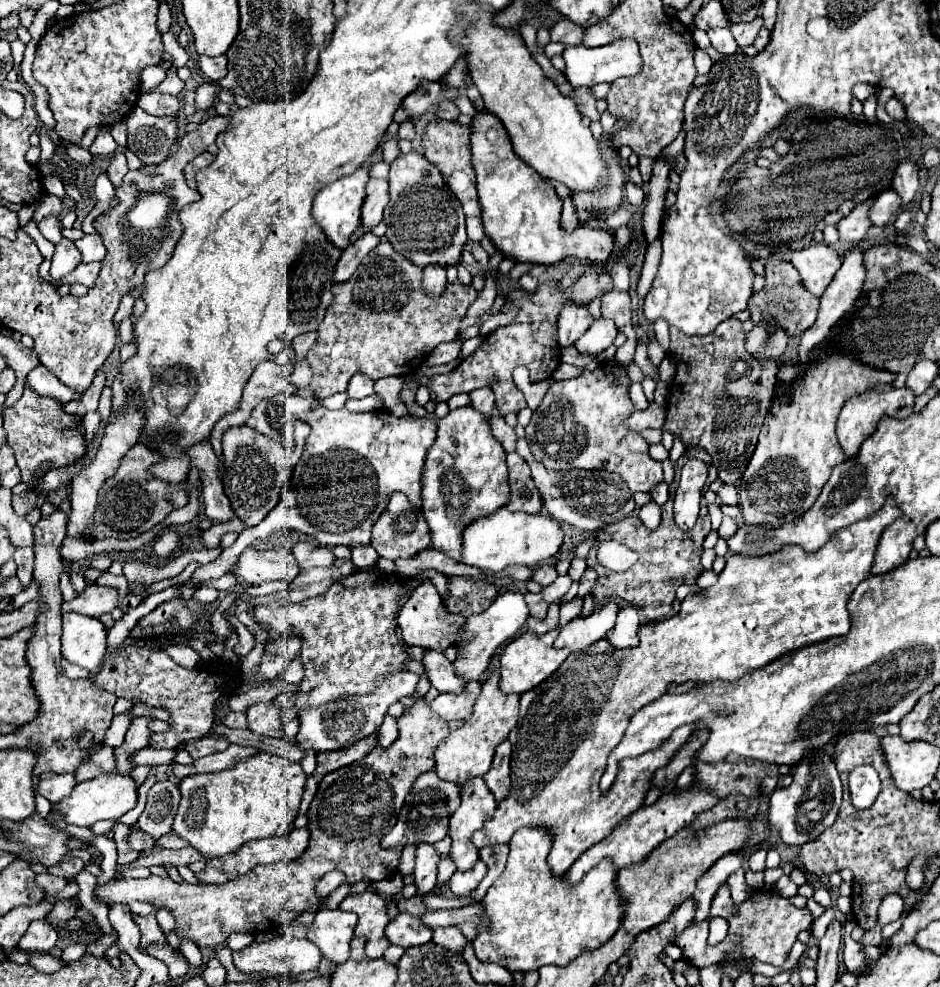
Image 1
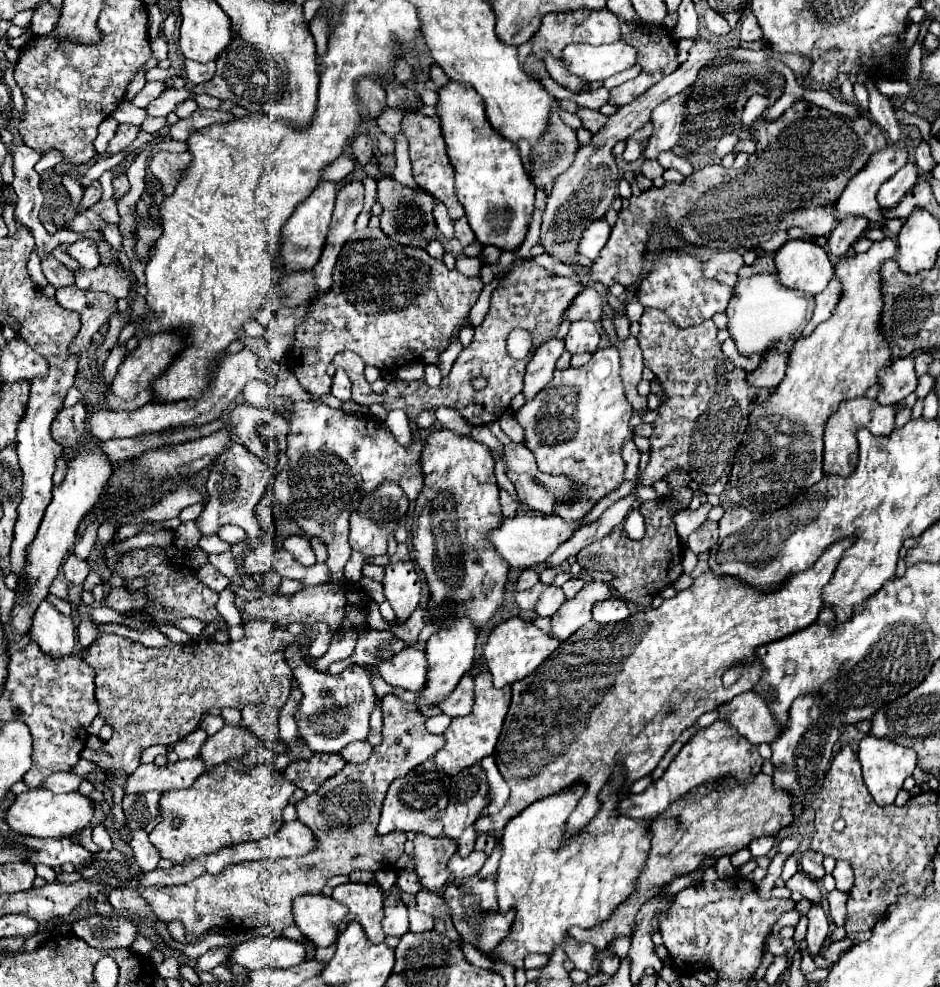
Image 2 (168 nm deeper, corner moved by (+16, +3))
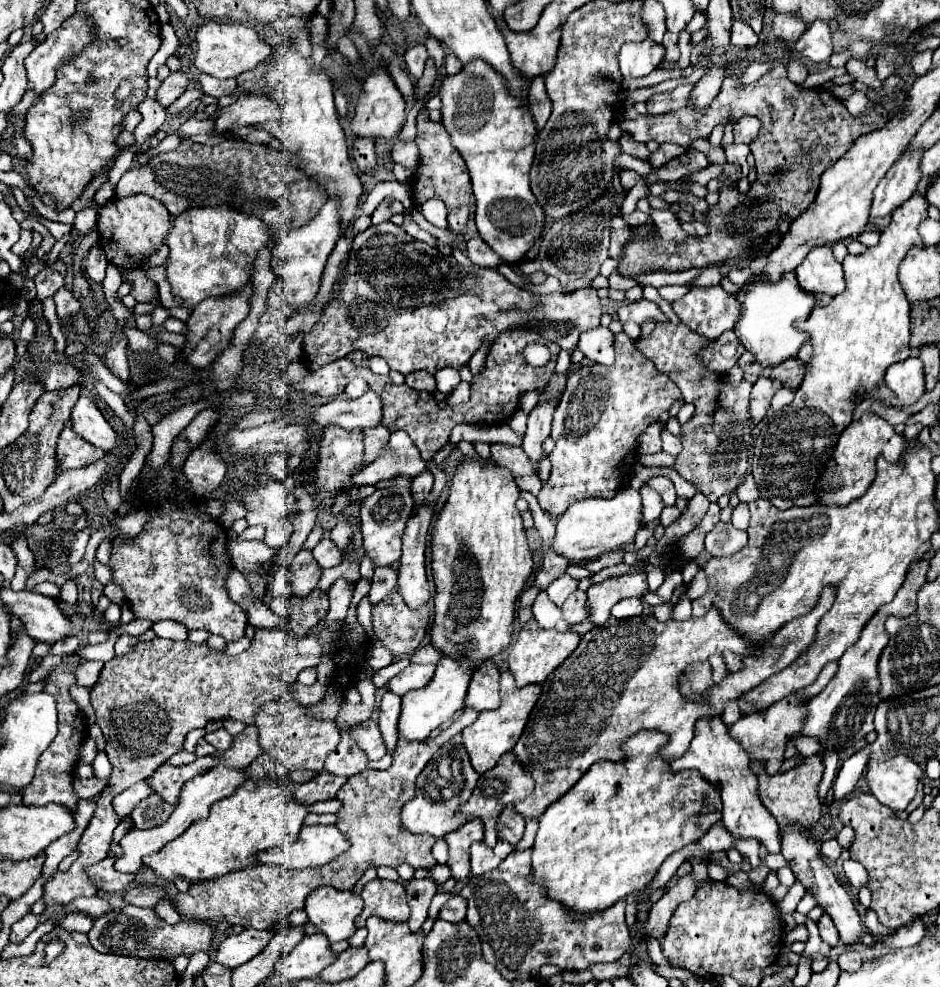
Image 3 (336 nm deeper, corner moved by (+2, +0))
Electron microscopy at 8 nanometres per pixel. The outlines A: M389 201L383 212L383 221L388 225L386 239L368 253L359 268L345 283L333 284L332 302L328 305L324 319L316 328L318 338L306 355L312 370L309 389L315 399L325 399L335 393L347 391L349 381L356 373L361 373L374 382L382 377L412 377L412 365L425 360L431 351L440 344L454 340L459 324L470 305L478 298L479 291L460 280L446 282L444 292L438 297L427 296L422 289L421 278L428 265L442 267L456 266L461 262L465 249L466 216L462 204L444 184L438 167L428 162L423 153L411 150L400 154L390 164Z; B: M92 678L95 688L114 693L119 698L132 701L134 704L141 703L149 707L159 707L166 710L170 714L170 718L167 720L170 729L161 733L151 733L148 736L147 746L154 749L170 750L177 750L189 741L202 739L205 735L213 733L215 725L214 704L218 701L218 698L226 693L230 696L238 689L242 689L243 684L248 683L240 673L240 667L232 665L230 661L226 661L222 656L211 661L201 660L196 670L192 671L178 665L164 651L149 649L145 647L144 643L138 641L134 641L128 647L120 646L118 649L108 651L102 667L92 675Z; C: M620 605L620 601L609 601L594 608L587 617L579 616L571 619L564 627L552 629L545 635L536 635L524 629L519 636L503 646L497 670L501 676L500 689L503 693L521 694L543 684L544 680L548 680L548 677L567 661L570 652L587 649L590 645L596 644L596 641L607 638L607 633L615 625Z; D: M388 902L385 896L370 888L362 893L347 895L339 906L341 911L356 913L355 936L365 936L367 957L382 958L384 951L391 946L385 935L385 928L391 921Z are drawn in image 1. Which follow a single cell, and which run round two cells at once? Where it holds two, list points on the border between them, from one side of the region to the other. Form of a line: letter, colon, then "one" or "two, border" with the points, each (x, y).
A: two, border (388, 240), (397, 252), (413, 263), (425, 267)
B: one
C: two, border (559, 628), (553, 645), (556, 648), (564, 647), (571, 651)
D: one

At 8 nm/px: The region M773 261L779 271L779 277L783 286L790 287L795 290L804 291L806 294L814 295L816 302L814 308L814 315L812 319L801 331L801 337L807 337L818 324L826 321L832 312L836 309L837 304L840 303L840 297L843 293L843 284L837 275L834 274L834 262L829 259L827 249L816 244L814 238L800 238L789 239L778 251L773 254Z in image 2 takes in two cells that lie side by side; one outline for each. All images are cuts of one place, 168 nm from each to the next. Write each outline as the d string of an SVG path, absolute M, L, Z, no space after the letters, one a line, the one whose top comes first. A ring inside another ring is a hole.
M814 238L789 239L773 254L773 261L779 271L783 286L816 295L826 289L834 274L834 262L829 259L827 249L816 244Z
M833 274L832 279L829 279L826 289L819 294L814 295L816 302L814 308L814 315L812 319L804 327L804 331L801 331L801 337L807 337L818 324L826 321L829 316L832 316L832 312L836 309L837 304L840 303L840 297L843 293L843 284L837 275Z

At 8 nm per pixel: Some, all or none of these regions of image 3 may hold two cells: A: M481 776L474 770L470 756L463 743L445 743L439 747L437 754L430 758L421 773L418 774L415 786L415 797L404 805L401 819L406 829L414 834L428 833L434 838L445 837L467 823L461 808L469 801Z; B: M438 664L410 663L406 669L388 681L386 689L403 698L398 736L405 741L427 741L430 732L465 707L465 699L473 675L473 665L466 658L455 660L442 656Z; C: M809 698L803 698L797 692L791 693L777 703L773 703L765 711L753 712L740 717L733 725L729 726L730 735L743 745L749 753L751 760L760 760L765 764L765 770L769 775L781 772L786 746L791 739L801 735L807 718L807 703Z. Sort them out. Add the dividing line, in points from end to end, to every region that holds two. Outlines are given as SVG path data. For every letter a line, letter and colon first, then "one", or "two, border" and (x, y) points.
A: one
B: two, border (435, 665), (429, 682), (422, 687), (409, 690), (403, 697)
C: one

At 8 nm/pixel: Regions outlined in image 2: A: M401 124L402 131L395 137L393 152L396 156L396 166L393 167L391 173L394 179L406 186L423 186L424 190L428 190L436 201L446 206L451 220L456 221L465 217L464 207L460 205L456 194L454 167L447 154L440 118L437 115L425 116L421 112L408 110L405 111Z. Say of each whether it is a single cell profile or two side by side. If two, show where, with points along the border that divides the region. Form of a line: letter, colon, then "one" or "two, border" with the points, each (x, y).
A: two, border (402, 130), (408, 145), (411, 176), (417, 184)

